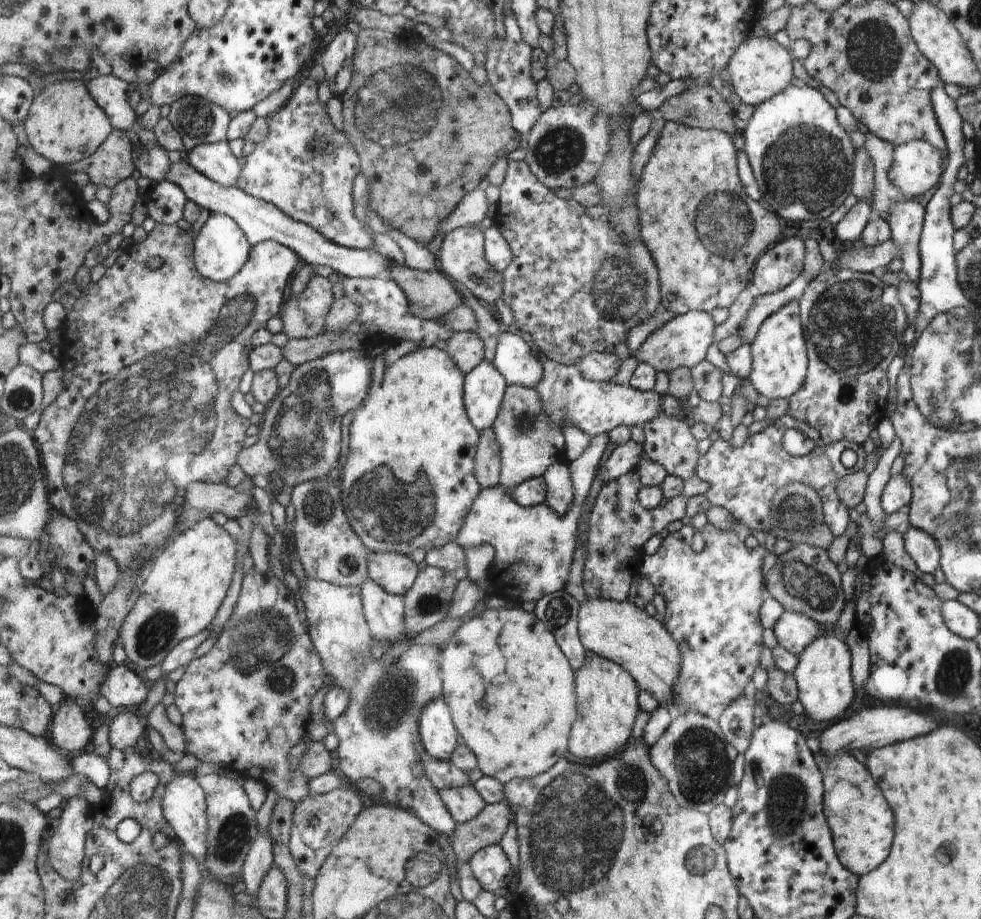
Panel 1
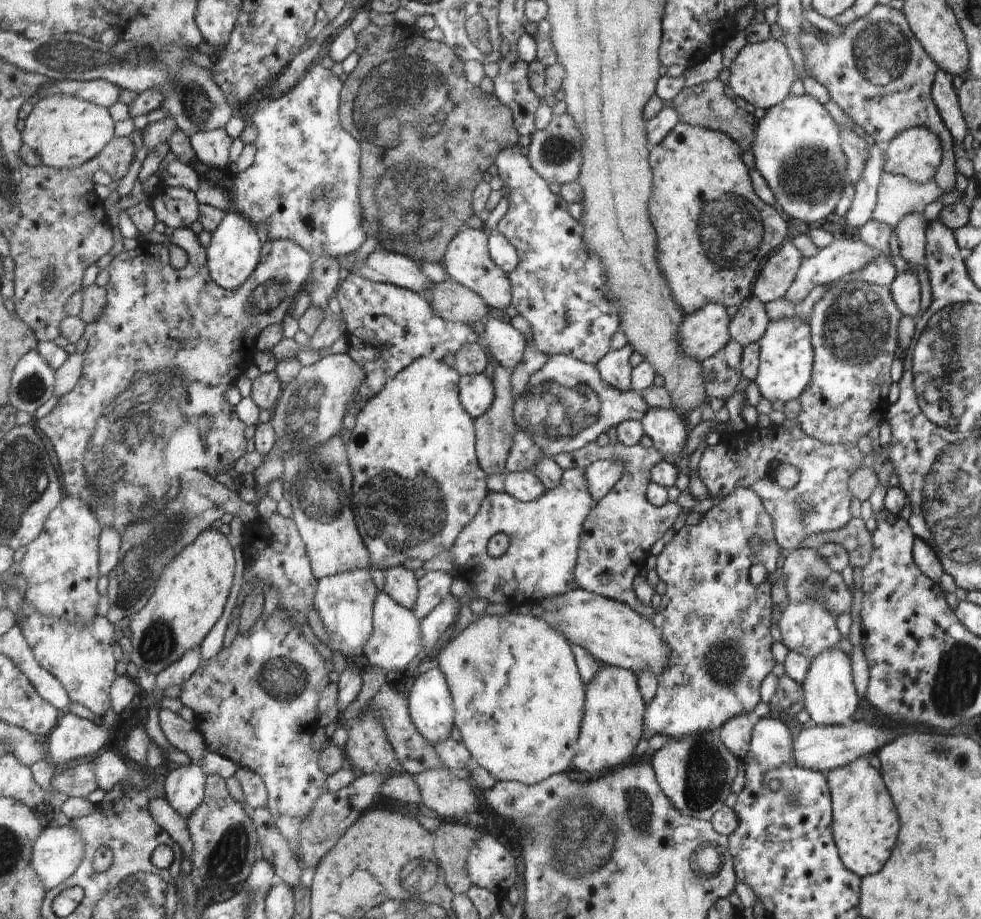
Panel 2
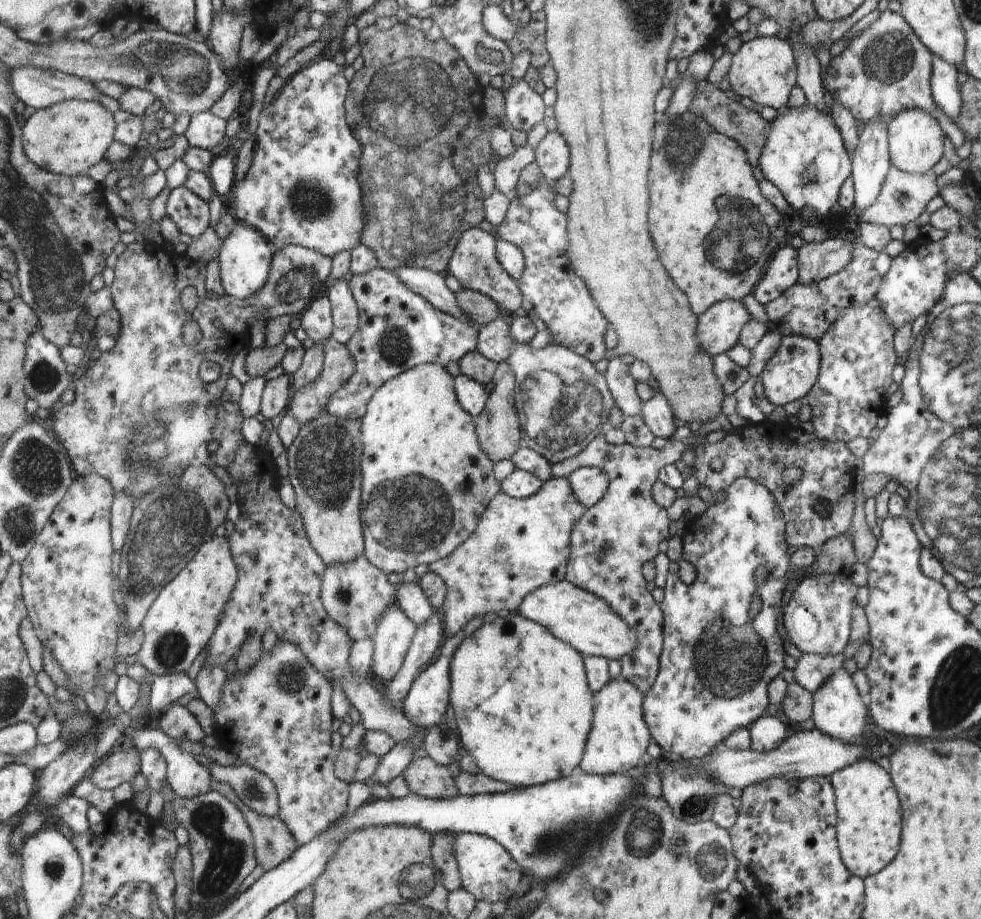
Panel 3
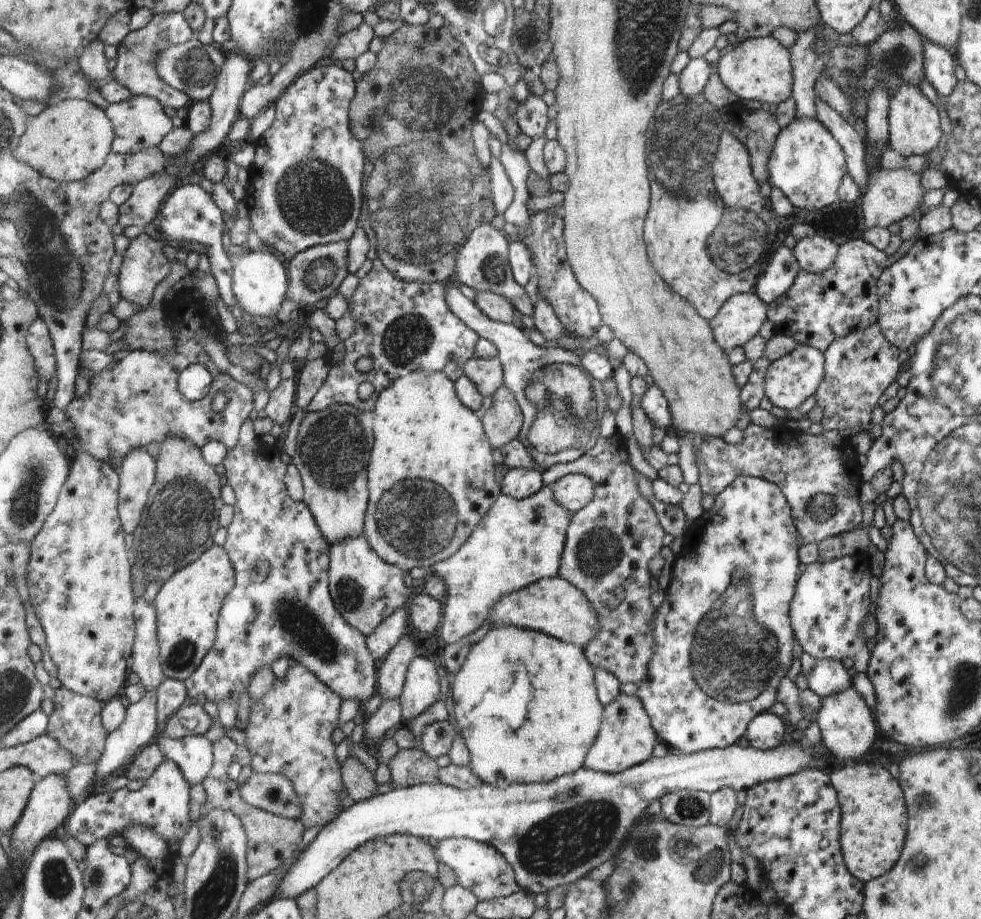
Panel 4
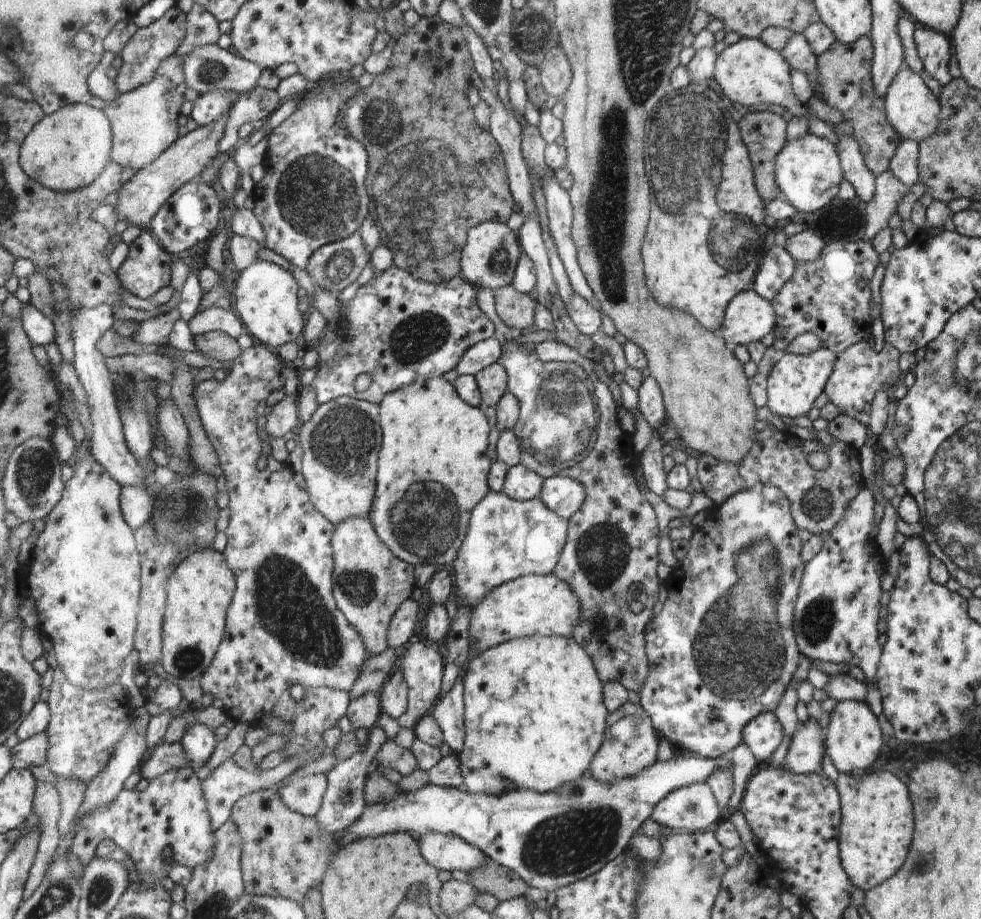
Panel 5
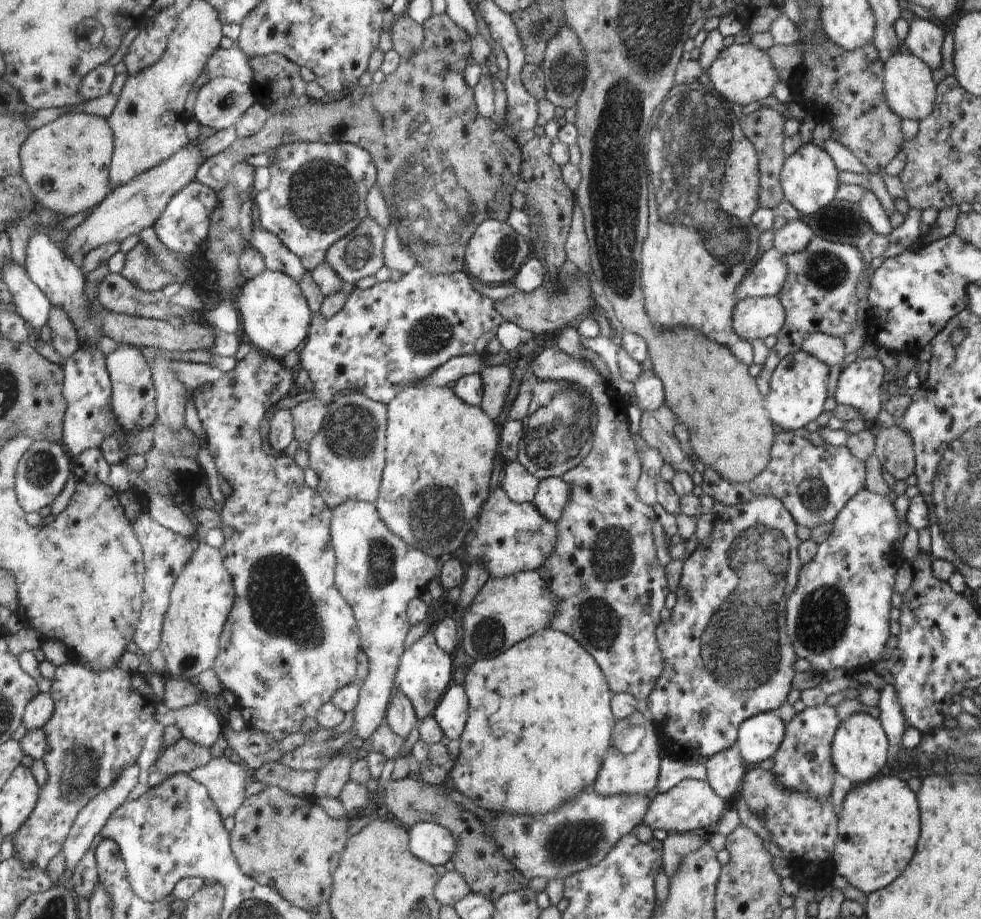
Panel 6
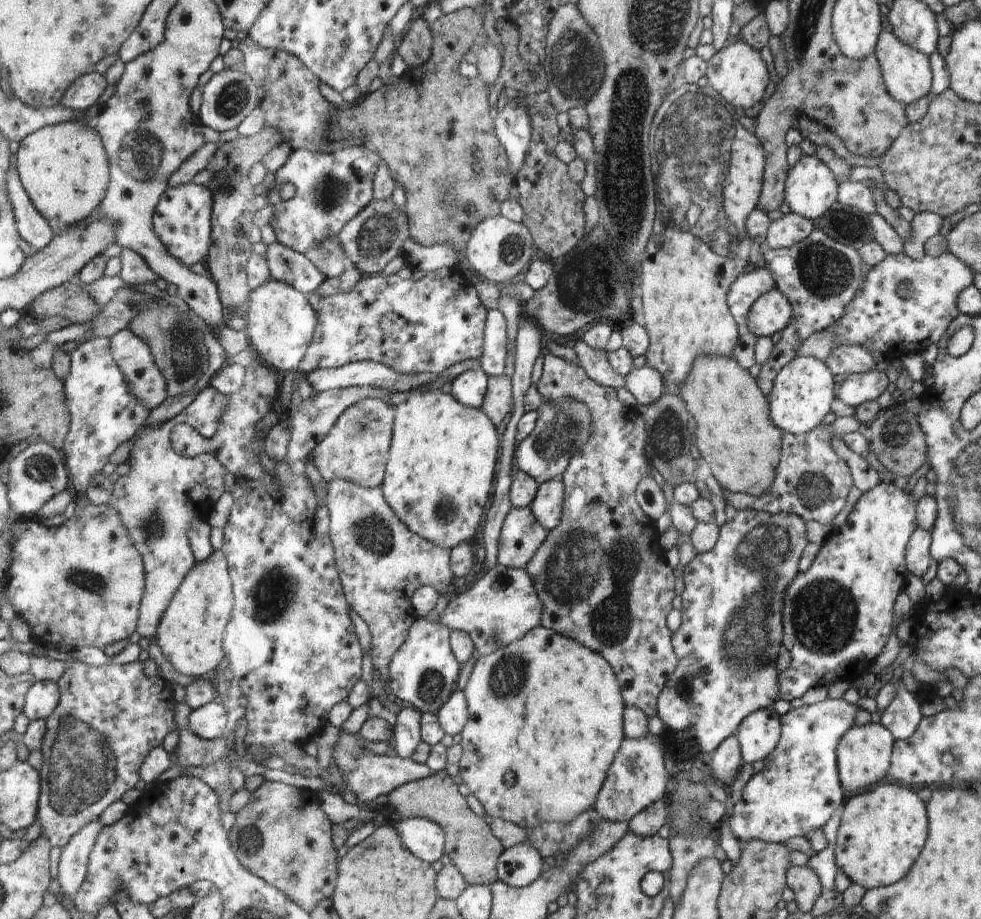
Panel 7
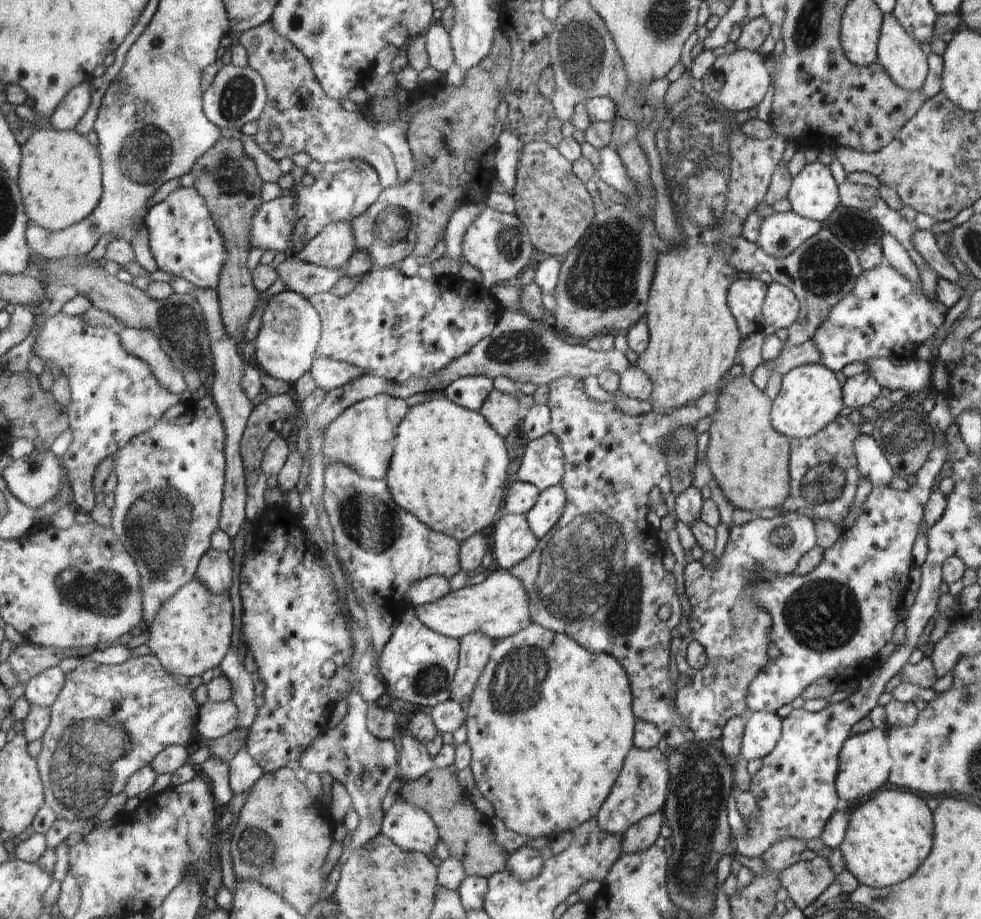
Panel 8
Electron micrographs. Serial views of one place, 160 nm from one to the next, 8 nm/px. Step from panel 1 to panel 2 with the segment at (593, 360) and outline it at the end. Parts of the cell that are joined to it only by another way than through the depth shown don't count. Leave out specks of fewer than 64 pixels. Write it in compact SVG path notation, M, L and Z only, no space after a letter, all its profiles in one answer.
M628 343L618 350L612 349L608 351L602 360L595 364L600 376L610 386L623 391L631 388L631 372L633 368L630 366L629 358L634 351L634 347Z

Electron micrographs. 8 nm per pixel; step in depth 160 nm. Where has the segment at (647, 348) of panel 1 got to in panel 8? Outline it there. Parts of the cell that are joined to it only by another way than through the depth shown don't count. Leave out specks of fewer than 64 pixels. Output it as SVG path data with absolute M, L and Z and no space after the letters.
M770 283L762 310L764 327L772 326L774 330L791 327L800 316L800 308L800 300L792 289Z

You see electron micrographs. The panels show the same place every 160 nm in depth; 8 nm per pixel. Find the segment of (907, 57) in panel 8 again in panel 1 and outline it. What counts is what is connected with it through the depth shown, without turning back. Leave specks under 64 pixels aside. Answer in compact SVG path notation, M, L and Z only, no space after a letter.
M927 140L908 141L908 144L899 144L894 149L894 163L888 171L889 182L902 193L905 199L916 200L917 196L932 190L940 177L943 176L943 154Z

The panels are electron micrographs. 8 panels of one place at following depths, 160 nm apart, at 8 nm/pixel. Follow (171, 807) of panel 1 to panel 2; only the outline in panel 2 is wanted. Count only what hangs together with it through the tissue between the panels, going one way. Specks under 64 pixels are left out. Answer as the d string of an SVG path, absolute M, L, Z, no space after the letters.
M192 763L182 765L167 776L165 797L188 820L205 801L209 775Z

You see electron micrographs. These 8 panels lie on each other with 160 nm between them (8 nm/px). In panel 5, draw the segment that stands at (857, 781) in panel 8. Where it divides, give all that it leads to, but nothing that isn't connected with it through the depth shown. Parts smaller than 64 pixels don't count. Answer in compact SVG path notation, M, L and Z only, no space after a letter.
M847 700L838 701L824 718L828 754L839 773L858 775L858 770L866 770L878 758L882 748L882 734L876 717L870 705L864 701Z

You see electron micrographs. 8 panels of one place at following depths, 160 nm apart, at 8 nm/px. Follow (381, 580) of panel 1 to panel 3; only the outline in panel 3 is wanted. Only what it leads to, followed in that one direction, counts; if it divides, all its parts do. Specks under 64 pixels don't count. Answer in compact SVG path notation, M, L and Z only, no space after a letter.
M403 582L396 585L396 588L396 605L416 626L426 623L437 612L416 582Z

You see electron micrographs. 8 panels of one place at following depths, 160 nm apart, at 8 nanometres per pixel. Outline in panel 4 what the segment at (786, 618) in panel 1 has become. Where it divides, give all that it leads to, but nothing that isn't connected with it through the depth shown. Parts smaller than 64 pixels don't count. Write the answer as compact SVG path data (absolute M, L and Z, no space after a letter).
M843 557L830 562L816 560L808 564L806 570L800 574L799 584L796 584L795 596L791 605L791 626L795 640L800 643L803 652L808 653L816 660L834 660L842 662L846 658L854 660L853 668L858 673L866 673L870 650L866 646L866 638L862 632L862 624L868 614L868 590L870 590L870 568L868 562L853 557Z

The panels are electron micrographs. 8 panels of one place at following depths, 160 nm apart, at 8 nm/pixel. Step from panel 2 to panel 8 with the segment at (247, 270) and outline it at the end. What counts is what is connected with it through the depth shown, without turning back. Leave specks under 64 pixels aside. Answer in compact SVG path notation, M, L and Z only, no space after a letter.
M289 290L272 295L264 307L255 346L256 364L263 374L280 378L294 385L311 370L322 336L322 318L307 297Z

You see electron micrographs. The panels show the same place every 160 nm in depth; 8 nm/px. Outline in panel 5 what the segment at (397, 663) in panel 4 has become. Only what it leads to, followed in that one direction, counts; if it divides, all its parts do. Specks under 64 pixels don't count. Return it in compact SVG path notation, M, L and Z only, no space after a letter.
M399 664L393 668L390 680L380 688L379 699L382 711L398 720L407 711L407 684L405 683Z

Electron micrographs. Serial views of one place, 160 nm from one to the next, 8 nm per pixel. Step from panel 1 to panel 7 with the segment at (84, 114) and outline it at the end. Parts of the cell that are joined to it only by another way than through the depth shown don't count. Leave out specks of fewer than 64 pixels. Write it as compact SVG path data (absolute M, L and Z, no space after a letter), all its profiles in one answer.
M78 120L48 125L46 128L33 132L21 143L17 166L24 187L40 213L48 221L58 220L60 224L66 226L79 224L95 214L95 211L107 199L108 190L111 188L111 157L103 137L92 124L83 124Z

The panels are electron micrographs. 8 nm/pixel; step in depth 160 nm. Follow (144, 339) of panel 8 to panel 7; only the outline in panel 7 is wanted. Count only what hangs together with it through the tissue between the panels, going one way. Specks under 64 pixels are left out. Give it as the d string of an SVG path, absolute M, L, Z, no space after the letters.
M126 328L113 337L112 351L120 368L128 374L128 380L132 380L136 396L140 396L148 408L154 410L166 402L171 395L171 384L156 362L152 346L143 337Z

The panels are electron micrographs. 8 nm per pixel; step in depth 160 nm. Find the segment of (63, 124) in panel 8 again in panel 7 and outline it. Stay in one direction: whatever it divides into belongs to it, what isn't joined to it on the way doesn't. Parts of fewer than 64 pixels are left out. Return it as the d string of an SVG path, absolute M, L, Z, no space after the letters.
M100 72L88 73L80 77L69 89L61 104L66 108L85 111L98 104L108 88L108 80Z

